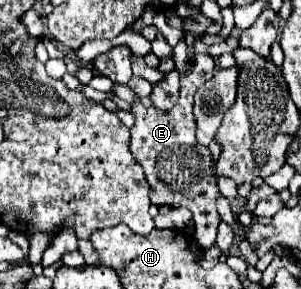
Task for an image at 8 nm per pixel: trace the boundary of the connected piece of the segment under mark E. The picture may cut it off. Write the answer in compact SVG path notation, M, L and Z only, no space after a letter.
M180 40L174 46L174 56L172 56L176 70L180 72L180 98L176 106L172 110L158 110L154 106L146 108L140 100L132 104L136 122L130 128L132 134L130 150L144 168L146 180L150 184L150 200L158 206L166 204L172 208L178 206L188 208L196 222L196 234L194 234L196 242L198 246L202 246L202 250L206 250L214 244L218 234L218 224L222 220L216 210L220 188L218 188L218 176L214 170L212 152L208 150L208 146L198 146L192 106L198 86L214 76L214 60L210 54L202 54L202 52L194 52L190 60L186 50L188 50L186 40Z

